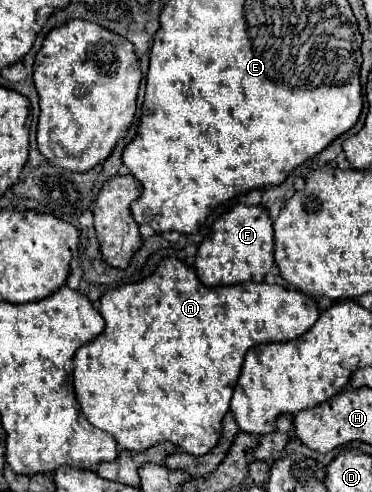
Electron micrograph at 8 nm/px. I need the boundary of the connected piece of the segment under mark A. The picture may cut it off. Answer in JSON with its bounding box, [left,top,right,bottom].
[72,256,320,456]

